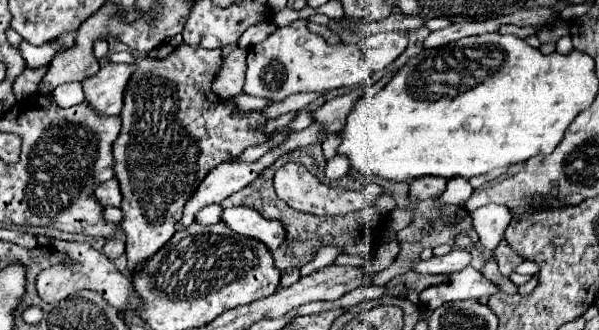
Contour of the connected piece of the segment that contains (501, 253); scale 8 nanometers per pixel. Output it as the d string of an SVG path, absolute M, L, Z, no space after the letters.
M501 241L501 243L497 245L495 253L497 253L497 261L499 261L499 271L501 271L505 277L509 277L509 275L515 271L515 267L519 267L519 265L525 261L525 259L521 259L505 241Z

